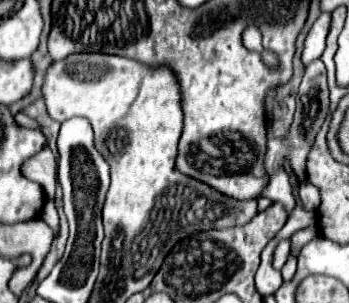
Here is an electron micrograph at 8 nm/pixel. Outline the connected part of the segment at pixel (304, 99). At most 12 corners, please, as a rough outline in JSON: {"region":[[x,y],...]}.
{"region":[[322,60],[306,66],[286,140],[270,137],[262,196],[295,206],[284,162],[304,182],[306,154],[328,116]]}

